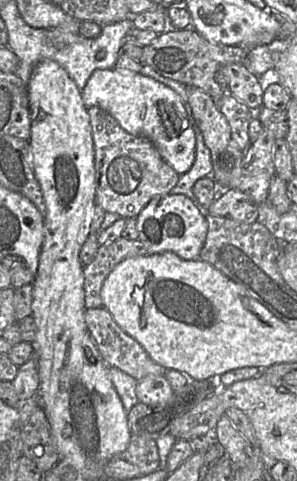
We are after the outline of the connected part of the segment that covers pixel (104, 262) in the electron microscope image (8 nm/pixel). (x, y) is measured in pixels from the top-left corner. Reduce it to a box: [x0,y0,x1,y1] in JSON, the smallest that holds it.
[83,237,148,309]

